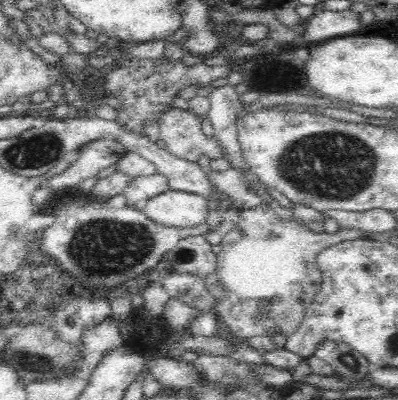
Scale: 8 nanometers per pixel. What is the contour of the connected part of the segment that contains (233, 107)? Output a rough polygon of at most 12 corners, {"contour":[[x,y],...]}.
{"contour":[[228,84],[210,88],[213,139],[250,192],[272,202],[248,167],[238,141],[240,94]]}

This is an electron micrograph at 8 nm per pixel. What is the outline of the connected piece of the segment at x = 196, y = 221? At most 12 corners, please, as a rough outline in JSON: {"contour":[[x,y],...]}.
{"contour":[[168,189],[142,211],[160,226],[204,224],[202,196]]}

